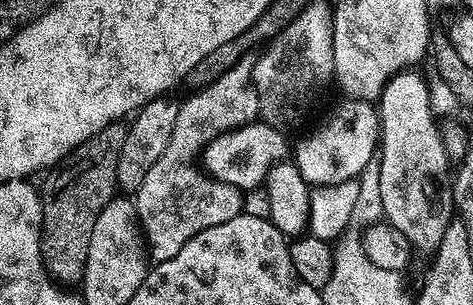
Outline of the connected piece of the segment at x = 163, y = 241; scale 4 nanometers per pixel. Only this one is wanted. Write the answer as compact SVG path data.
M239 61L227 69L222 75L215 75L209 83L199 86L195 95L187 97L183 103L177 104L175 125L172 127L170 140L163 151L163 155L155 161L144 175L137 191L133 192L132 202L138 210L138 226L144 236L145 246L151 260L161 261L174 257L180 249L196 233L208 229L212 225L220 225L224 221L232 221L232 217L243 214L244 195L239 188L231 183L213 179L205 170L193 167L190 162L197 160L206 147L218 135L226 131L235 131L237 127L244 127L247 123L255 122L258 114L258 95L250 81L251 64Z

